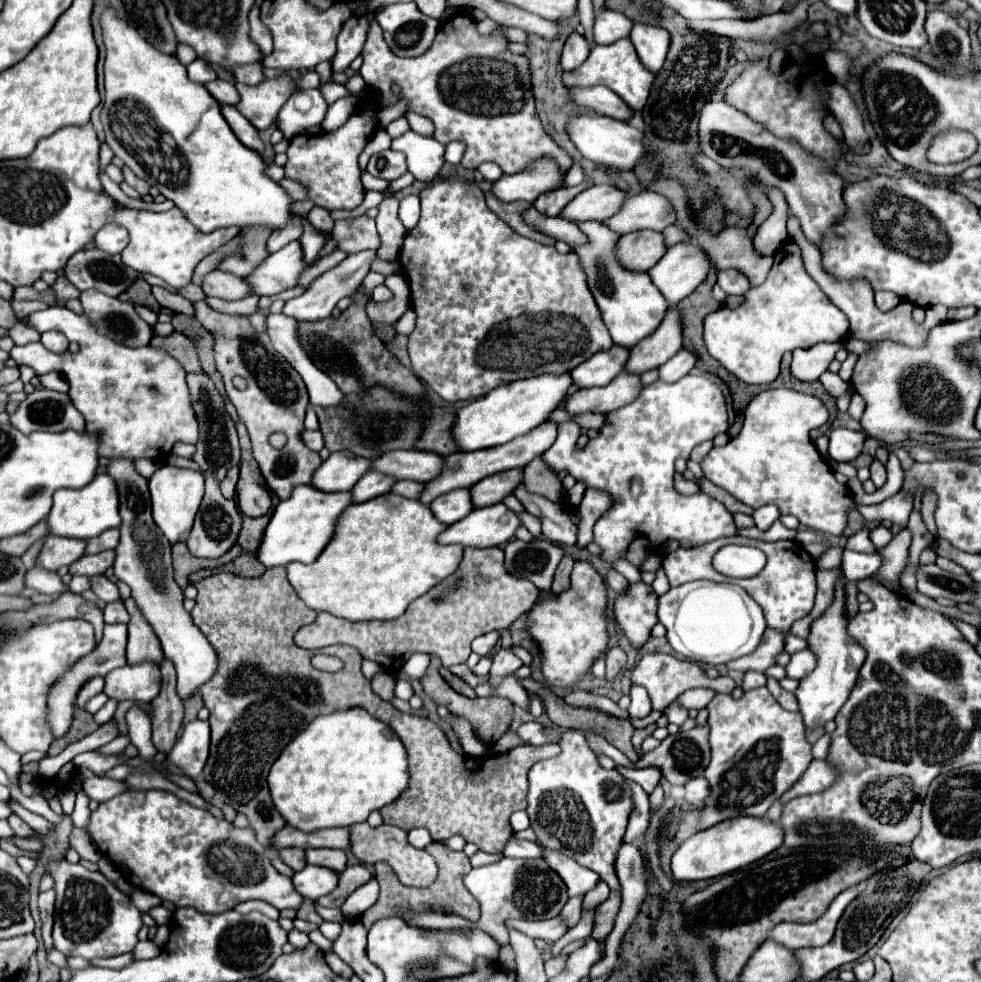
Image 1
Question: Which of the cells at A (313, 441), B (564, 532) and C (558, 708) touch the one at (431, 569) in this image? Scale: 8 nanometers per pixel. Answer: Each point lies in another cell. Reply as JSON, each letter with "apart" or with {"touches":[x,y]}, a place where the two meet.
{"A":"apart","B":"apart","C":"apart"}

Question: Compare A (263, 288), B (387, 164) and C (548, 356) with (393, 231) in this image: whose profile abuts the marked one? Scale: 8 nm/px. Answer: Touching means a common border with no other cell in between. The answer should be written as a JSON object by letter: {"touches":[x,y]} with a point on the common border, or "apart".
{"A":"apart","B":"apart","C":{"touches":[401,245]}}

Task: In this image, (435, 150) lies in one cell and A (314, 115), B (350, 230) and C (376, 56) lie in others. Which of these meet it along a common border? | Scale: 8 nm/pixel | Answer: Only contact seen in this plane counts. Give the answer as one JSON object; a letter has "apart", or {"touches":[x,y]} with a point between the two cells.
{"A":"apart","B":"apart","C":{"touches":[439,141]}}

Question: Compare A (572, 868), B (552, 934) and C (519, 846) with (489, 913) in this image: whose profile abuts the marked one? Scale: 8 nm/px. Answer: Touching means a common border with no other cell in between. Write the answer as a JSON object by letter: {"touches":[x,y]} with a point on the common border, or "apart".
{"A":{"touches":[559,876]},"B":{"touches":[528,919]},"C":{"touches":[523,858]}}

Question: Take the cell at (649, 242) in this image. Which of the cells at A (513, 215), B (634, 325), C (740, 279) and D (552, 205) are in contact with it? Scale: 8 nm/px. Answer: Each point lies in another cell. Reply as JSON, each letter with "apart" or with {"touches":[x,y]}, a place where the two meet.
{"A":"apart","B":{"touches":[621,263]},"C":"apart","D":"apart"}

